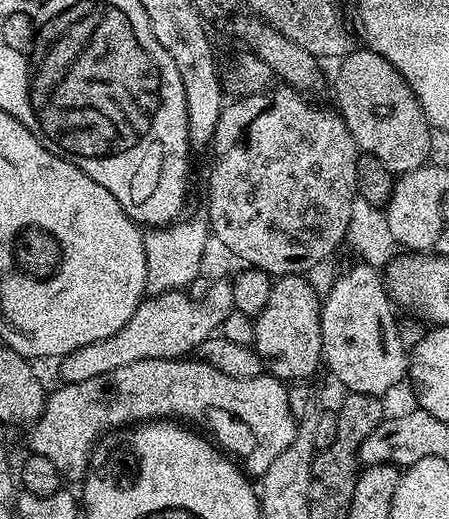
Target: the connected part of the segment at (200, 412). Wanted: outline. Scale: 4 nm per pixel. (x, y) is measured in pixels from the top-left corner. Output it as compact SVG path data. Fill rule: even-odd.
M147 358L134 364L126 364L122 368L114 368L90 380L65 382L57 387L53 394L51 391L45 397L44 411L40 413L40 419L32 423L27 431L27 449L38 456L46 456L46 460L50 460L54 468L58 468L61 479L68 481L69 478L72 482L77 481L76 483L87 475L92 451L105 434L153 420L183 420L185 423L195 424L201 431L210 435L211 441L219 446L225 455L238 460L245 474L259 476L266 472L266 468L270 468L270 464L274 464L274 459L280 454L279 449L272 447L272 434L282 433L288 422L290 423L289 387L280 379L267 372L261 372L255 378L238 380L199 360Z

